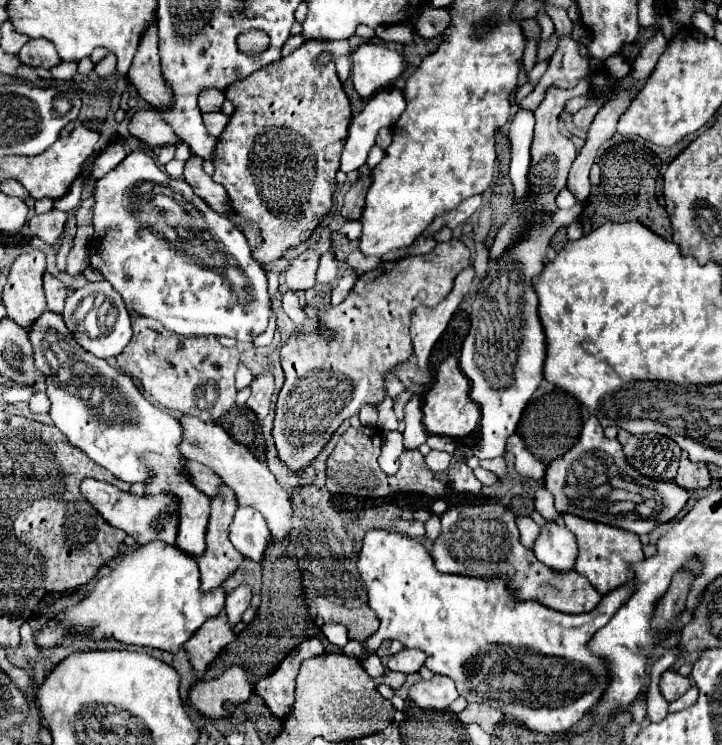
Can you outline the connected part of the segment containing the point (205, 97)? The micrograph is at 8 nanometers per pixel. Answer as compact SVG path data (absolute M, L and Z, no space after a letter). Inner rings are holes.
M210 88L210 90L204 90L204 92L198 96L198 106L200 106L200 110L202 110L204 114L206 114L206 112L218 112L218 110L222 108L224 100L226 100L226 96L224 96L220 90Z

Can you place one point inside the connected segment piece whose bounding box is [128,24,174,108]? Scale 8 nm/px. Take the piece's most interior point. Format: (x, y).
(145, 74)

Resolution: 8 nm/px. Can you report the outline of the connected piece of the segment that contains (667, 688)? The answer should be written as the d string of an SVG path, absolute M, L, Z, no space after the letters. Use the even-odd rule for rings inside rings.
M666 670L666 672L662 674L662 678L660 678L662 696L664 696L668 702L680 698L688 688L690 688L690 680L684 678L684 676L680 676L680 674L674 672L674 670Z

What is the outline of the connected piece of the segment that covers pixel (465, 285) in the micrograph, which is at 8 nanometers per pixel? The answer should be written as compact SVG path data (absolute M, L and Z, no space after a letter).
M466 268L460 272L460 276L454 282L452 292L446 296L444 302L440 302L434 308L418 306L412 312L412 326L410 336L414 342L414 354L418 358L418 366L422 370L428 370L428 358L436 344L436 340L446 330L452 314L458 310L458 304L462 302L464 294L470 290L470 284L474 280L474 268Z

